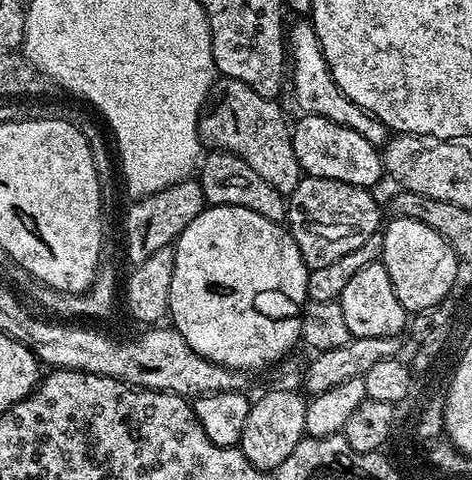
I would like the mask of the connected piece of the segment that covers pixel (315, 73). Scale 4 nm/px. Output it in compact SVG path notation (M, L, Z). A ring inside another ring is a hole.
M298 19L298 22L288 29L288 85L289 88L290 85L294 88L294 101L302 108L303 114L332 119L332 123L340 123L340 127L348 127L356 131L356 135L364 135L368 143L385 146L388 140L386 124L364 111L364 107L352 103L352 99L348 99L344 91L340 91L324 59L324 51L314 30L314 22L309 19Z

